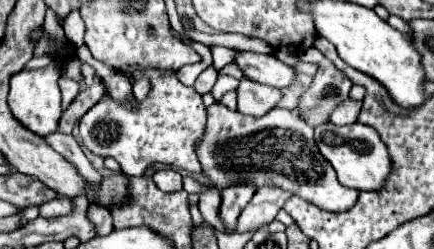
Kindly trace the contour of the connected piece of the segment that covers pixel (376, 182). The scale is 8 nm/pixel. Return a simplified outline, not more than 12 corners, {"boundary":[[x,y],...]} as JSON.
{"boundary":[[363,123],[315,127],[341,185],[373,191],[391,161]]}

